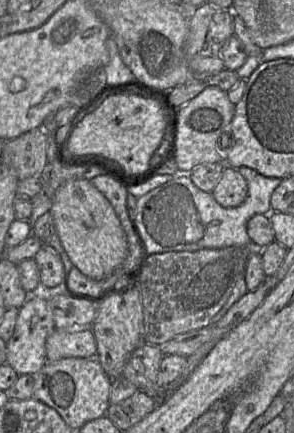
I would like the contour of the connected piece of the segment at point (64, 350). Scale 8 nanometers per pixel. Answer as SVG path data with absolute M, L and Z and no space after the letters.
M91 327L55 330L46 340L46 360L96 358L97 345Z

